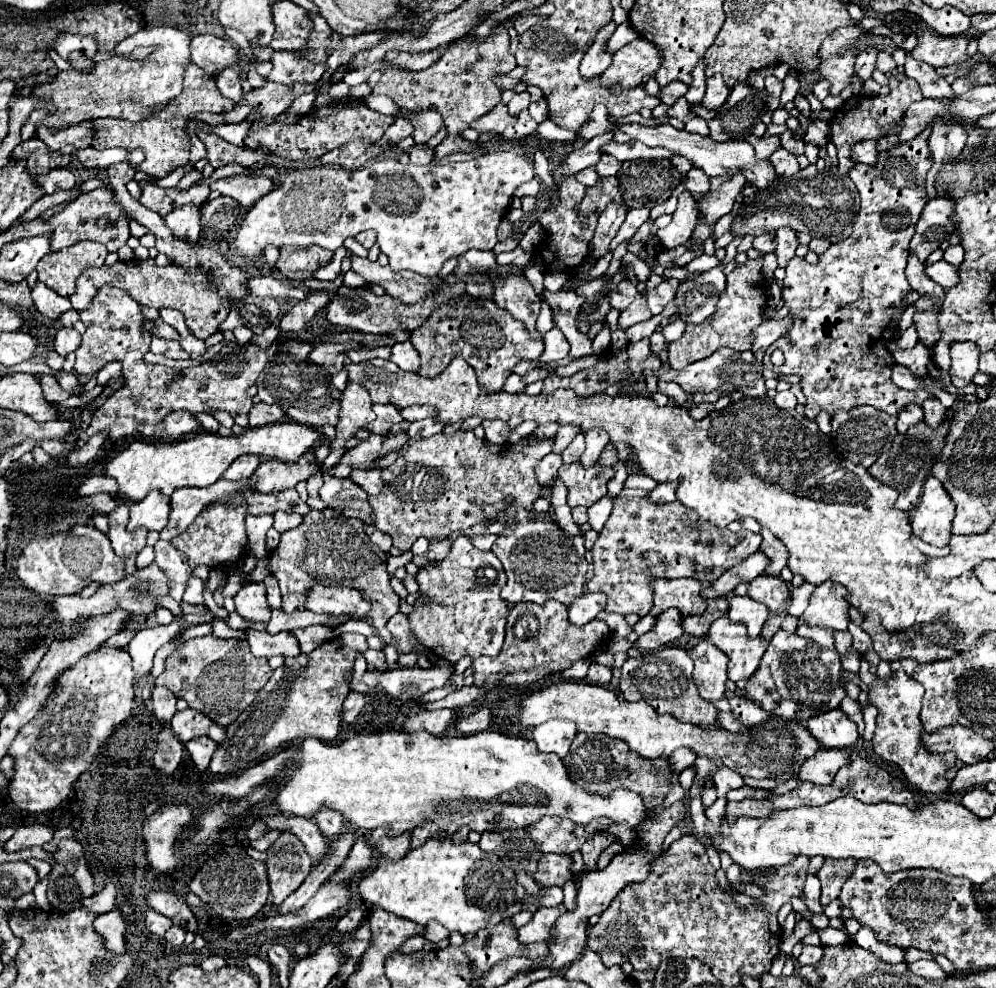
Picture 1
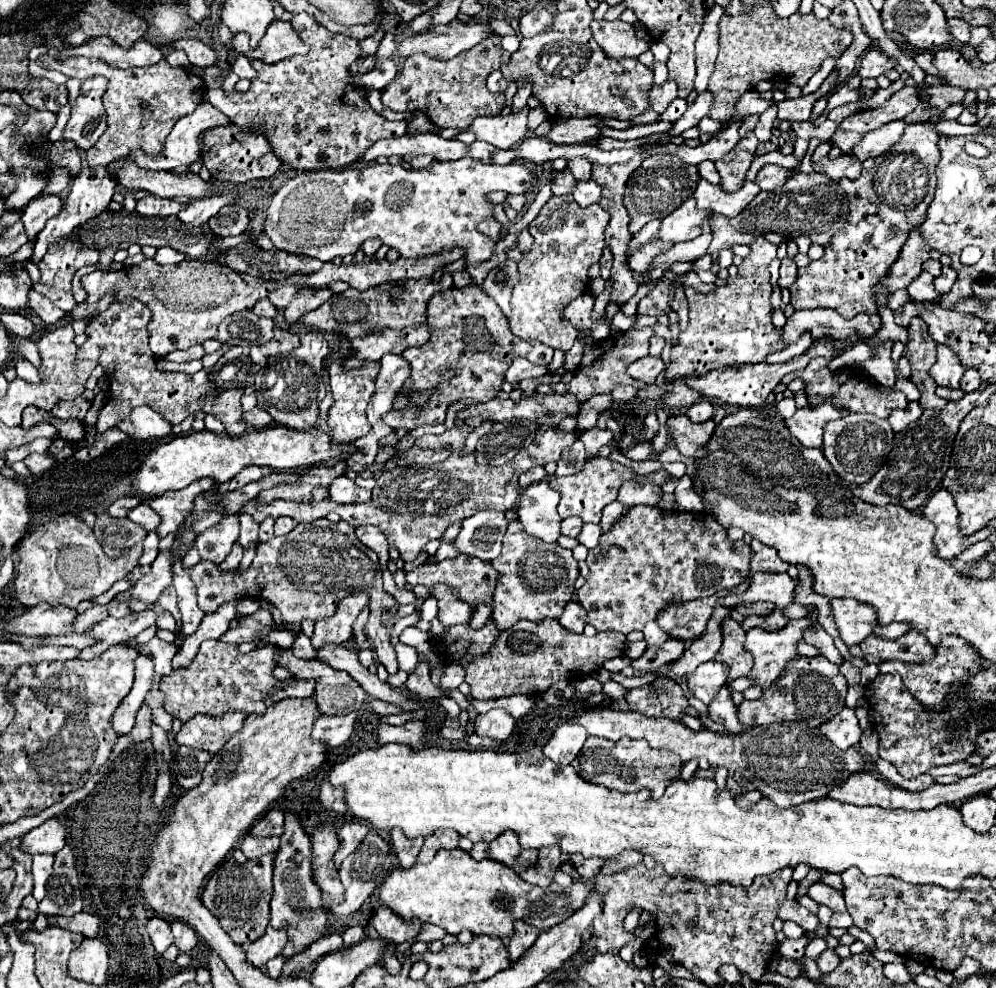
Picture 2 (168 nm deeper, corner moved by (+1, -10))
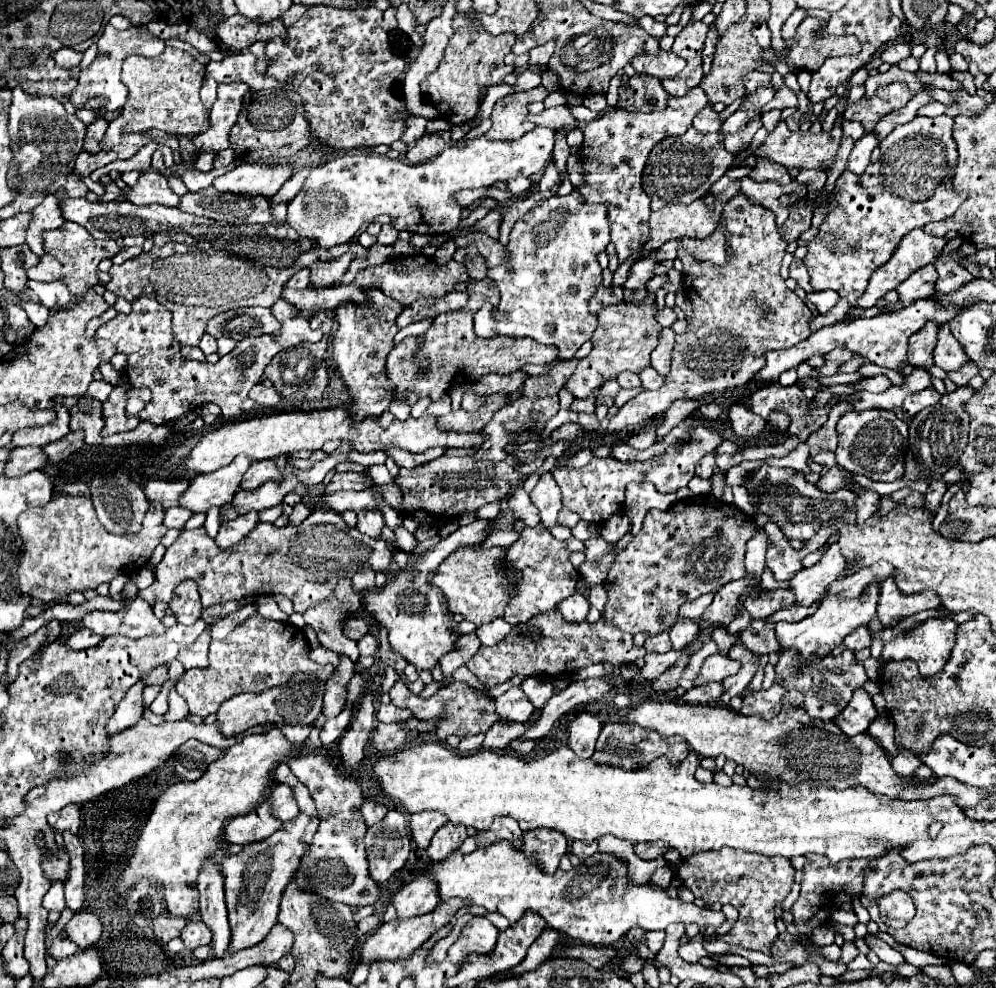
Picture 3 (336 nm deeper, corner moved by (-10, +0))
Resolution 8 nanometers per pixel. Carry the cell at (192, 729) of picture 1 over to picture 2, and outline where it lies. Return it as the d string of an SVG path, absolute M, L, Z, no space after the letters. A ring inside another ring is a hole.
M224 713L216 719L208 715L196 715L190 721L182 723L180 733L176 735L176 743L202 747L204 751L210 751L214 755L236 731L240 731L242 717L242 713Z

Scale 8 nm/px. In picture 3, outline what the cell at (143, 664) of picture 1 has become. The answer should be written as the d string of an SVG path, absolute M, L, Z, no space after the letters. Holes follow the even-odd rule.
M125 693L125 697L121 699L121 703L115 707L115 713L111 715L109 723L107 723L107 733L119 733L131 725L135 725L135 721L141 719L143 715L143 693Z

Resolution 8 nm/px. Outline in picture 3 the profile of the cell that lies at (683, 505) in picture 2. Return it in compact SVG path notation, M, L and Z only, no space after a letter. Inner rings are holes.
M711 453L711 455L705 455L703 457L703 461L699 461L699 465L697 465L697 477L701 477L701 479L711 479L711 475L715 473L715 455L717 453Z

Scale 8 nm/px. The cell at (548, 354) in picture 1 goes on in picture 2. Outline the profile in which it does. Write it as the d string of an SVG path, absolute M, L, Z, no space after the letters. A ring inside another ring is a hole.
M516 359L512 363L512 367L506 371L506 381L518 383L522 379L534 379L534 377L542 377L546 373L548 373L548 367L536 367L528 359Z

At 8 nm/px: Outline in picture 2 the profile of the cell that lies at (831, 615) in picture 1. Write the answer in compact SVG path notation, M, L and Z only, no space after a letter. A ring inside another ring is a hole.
M830 599L830 607L832 607L832 617L838 627L838 633L846 645L862 643L872 633L876 625L876 611L872 611L872 607L860 605L856 603L856 599Z

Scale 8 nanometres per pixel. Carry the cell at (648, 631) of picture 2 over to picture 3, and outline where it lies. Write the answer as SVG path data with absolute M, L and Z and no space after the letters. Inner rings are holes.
M713 591L713 593L709 593L709 595L703 595L701 599L695 599L695 601L691 601L691 603L685 603L685 605L681 607L679 617L687 617L687 619L701 619L703 611L705 611L705 609L707 609L707 605L713 601L713 597L715 597L715 591Z

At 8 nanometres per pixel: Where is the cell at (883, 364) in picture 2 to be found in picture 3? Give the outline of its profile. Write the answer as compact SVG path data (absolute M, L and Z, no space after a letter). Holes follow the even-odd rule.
M921 299L921 301L915 301L915 305L909 305L907 309L899 309L899 311L893 311L893 313L885 313L885 315L879 315L879 317L873 317L873 319L855 319L855 321L841 321L841 323L835 323L831 327L823 327L819 329L817 333L811 333L801 345L795 345L791 349L783 349L783 351L771 351L767 353L767 365L755 375L755 383L759 385L769 385L769 383L775 383L779 379L779 375L791 367L797 367L799 363L807 361L811 355L823 355L823 353L829 353L831 349L843 345L847 347L849 351L857 353L857 355L863 355L867 359L871 359L875 365L883 365L883 367L889 367L889 369L897 369L901 367L901 363L907 363L905 361L905 349L907 349L907 339L917 333L927 321L933 321L935 325L945 325L949 323L955 315L959 313L959 307L955 305L939 305L939 301L933 301L933 299Z

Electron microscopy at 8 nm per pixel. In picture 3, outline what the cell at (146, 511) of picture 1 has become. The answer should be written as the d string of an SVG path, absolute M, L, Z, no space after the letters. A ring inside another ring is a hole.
M239 455L227 467L221 467L213 473L197 475L189 483L187 491L181 495L181 505L195 513L205 513L215 505L221 507L221 505L231 503L231 499L237 493L241 479L251 463L253 461L249 457Z

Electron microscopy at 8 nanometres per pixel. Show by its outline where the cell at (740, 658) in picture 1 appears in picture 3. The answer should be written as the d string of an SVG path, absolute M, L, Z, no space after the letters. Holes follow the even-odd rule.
M877 579L873 583L867 585L867 595L863 593L861 597L855 599L843 599L843 597L827 597L821 601L819 609L805 617L799 623L777 623L775 631L777 631L777 639L781 643L783 649L799 649L801 659L809 659L813 653L817 653L819 657L829 655L837 645L843 643L843 639L853 633L859 625L867 625L871 621L871 617L877 611L877 601L879 601L879 585L883 579Z

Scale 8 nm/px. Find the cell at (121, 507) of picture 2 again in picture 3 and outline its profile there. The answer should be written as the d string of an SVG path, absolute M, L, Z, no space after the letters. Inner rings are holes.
M189 479L149 481L145 485L145 495L149 501L159 501L163 507L175 507L179 505L179 497L187 487L189 487Z

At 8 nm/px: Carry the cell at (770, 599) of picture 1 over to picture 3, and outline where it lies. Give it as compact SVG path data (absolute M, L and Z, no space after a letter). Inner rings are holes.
M762 589L754 593L744 601L744 608L748 611L753 619L765 619L772 615L784 604L785 608L789 607L795 601L795 596L789 589Z

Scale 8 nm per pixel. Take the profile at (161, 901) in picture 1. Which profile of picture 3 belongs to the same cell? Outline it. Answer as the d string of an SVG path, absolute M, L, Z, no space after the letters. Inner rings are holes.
M189 921L181 933L181 939L183 939L185 947L189 951L193 951L201 945L209 945L213 939L213 933L209 931L209 927L203 921Z

